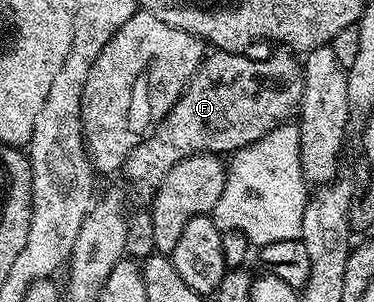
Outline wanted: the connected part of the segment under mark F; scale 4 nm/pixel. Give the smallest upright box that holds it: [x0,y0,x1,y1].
[121,50,303,196]

